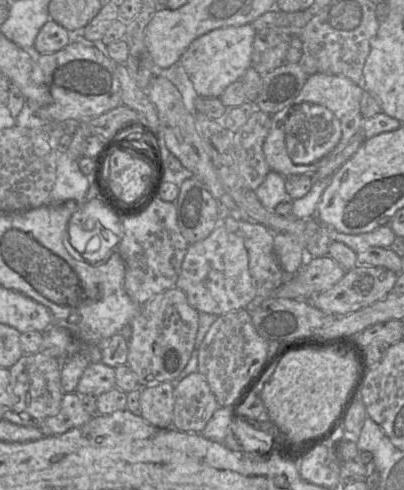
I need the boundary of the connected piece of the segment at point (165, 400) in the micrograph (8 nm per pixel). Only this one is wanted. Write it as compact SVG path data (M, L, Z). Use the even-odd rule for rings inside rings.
M163 382L141 387L141 417L158 428L172 428L174 411L174 384Z

